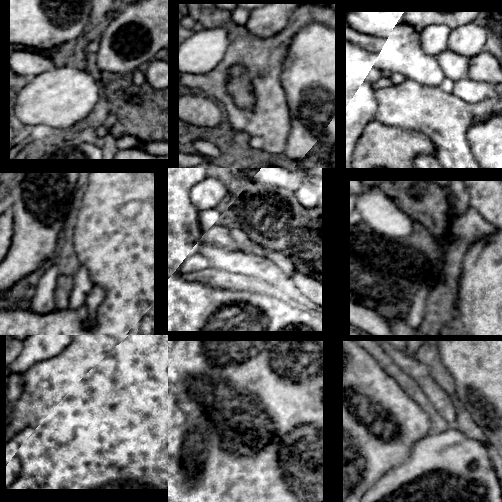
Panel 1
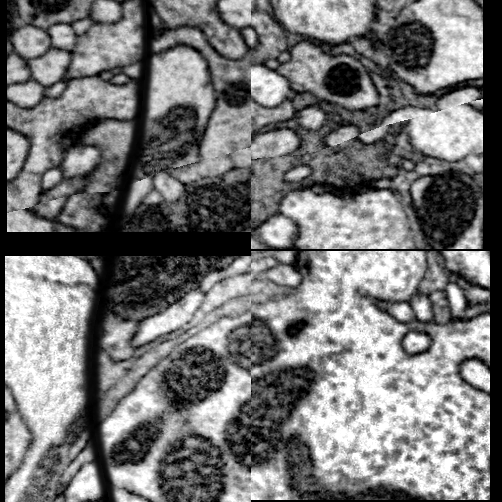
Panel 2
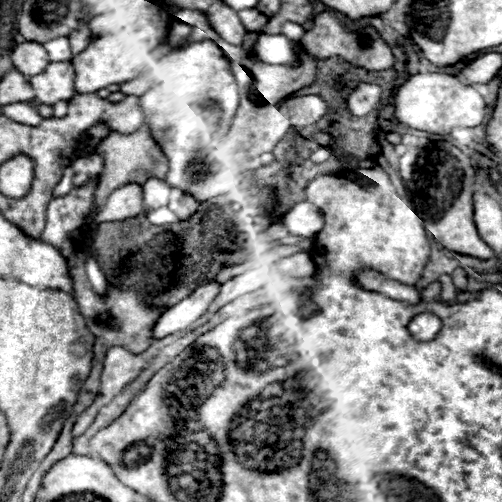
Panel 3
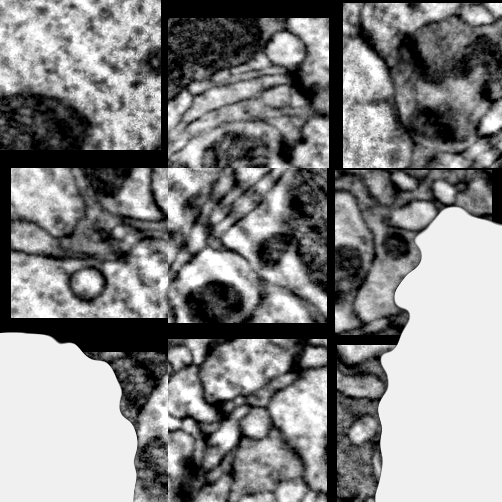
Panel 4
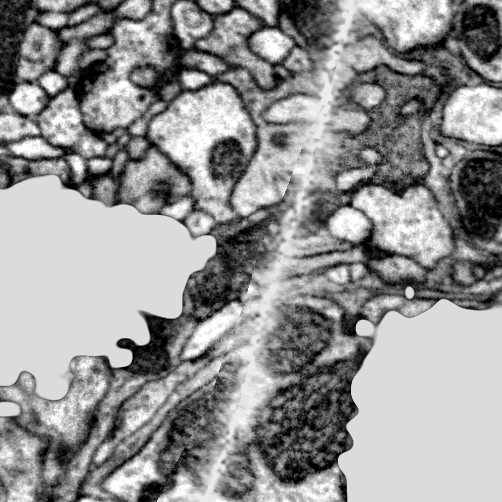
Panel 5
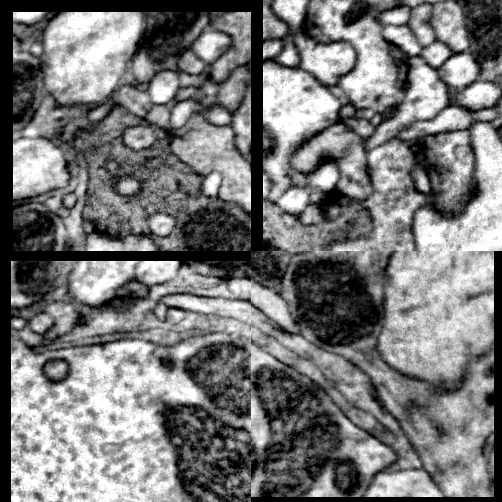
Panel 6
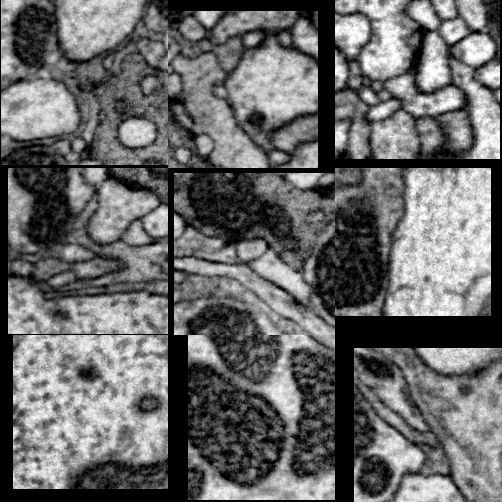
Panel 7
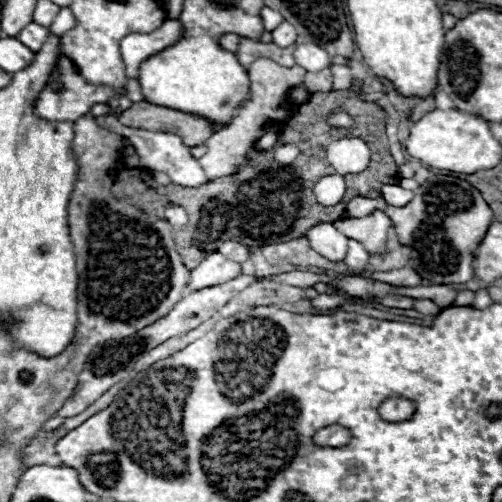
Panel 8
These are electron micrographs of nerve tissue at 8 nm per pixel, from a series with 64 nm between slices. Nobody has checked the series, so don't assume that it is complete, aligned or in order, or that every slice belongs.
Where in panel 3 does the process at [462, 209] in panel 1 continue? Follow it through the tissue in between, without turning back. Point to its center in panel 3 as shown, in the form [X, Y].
[66, 184]

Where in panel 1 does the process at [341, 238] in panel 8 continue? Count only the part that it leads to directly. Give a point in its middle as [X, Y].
[206, 195]

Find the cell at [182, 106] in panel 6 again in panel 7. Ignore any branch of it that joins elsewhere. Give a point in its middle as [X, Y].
[172, 84]

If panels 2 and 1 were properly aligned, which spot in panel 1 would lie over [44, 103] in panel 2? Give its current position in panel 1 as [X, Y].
[458, 102]

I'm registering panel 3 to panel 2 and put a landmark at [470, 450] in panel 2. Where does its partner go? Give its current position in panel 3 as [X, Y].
[478, 435]

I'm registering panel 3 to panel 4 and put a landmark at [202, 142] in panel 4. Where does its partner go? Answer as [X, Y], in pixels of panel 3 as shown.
[233, 326]

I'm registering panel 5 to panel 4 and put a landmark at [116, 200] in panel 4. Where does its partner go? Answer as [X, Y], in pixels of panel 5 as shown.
[494, 240]

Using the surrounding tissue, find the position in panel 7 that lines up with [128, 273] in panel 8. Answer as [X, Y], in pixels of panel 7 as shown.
[338, 248]

